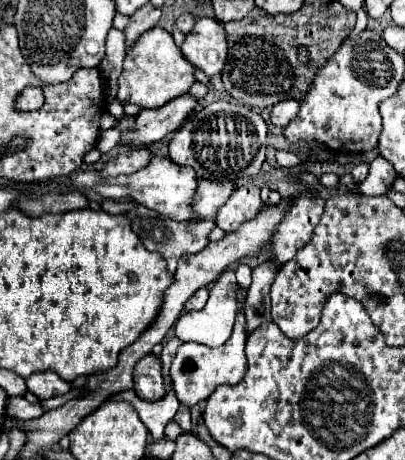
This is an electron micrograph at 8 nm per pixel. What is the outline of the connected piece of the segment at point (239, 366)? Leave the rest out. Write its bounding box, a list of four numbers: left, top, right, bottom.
[170,285,248,407]

